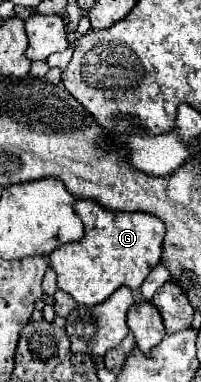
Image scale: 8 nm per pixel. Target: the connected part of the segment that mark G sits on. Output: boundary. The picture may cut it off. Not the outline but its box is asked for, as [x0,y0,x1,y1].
[49,199,165,307]

